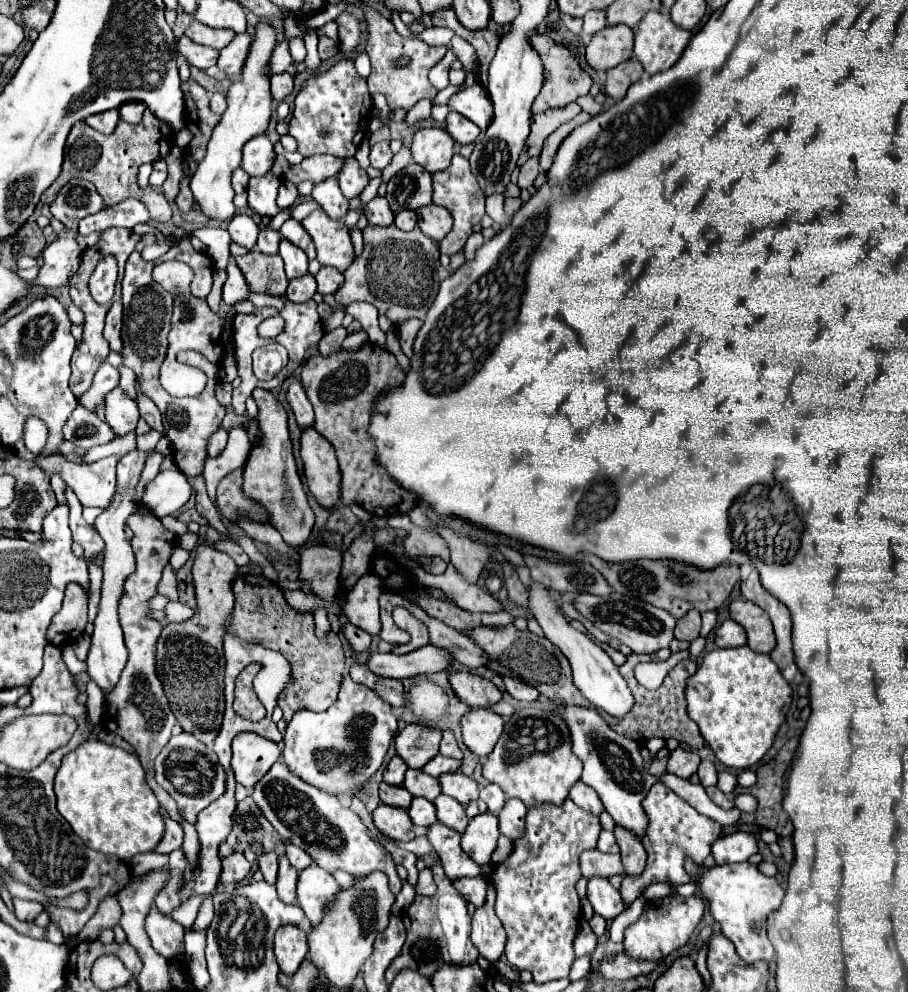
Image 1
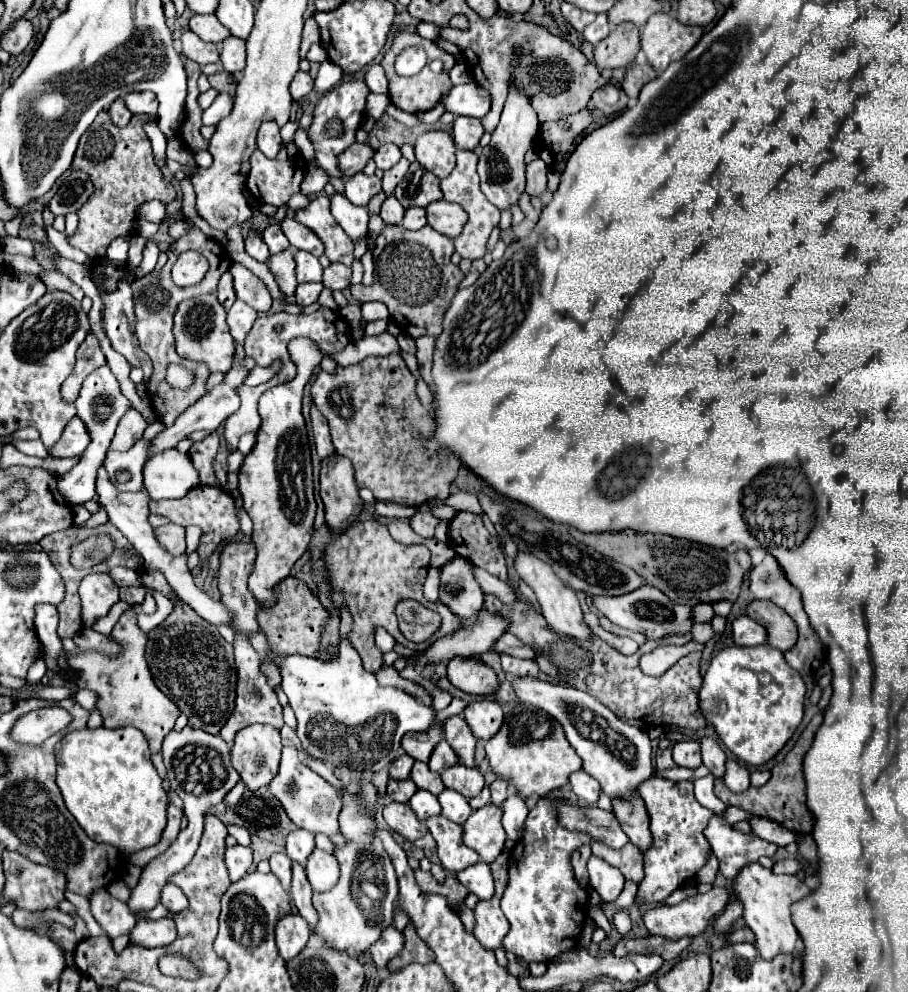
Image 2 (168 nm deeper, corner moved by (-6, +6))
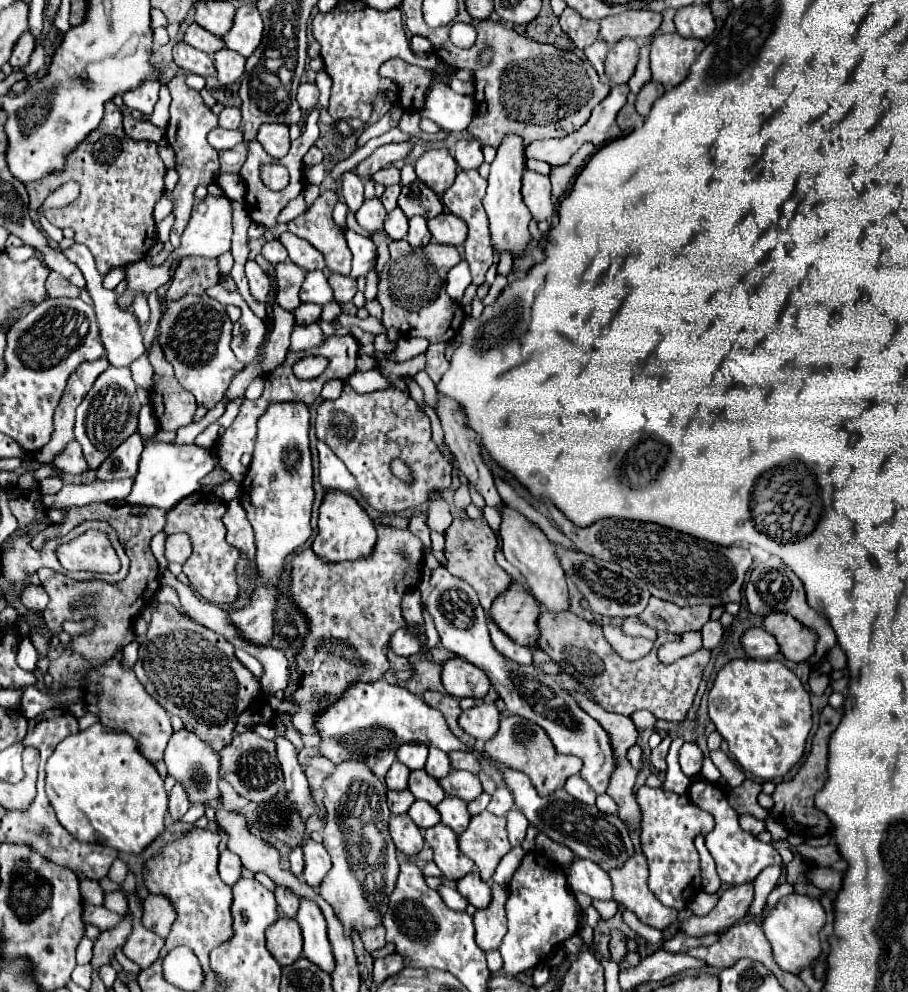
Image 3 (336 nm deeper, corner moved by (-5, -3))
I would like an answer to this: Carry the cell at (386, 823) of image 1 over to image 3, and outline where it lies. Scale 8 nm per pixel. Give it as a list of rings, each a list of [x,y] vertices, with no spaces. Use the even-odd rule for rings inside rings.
[[[408,814],[390,818],[390,836],[396,848],[406,856],[414,856],[424,848],[424,836]]]

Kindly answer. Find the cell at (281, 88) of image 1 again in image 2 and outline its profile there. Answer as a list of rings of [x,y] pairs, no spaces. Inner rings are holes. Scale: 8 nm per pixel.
[[[299,71],[295,75],[295,79],[291,81],[291,95],[293,95],[293,99],[295,101],[303,99],[311,89],[313,89],[313,77],[309,73],[305,73],[305,71]]]

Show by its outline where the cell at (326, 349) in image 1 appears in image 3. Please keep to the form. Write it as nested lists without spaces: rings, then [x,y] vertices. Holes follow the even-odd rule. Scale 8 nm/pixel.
[[[334,378],[334,380],[326,382],[326,386],[322,388],[322,398],[326,398],[326,400],[338,398],[338,396],[340,396],[340,392],[342,392],[342,388],[344,388],[344,384],[342,384],[342,382],[338,382],[338,380]]]

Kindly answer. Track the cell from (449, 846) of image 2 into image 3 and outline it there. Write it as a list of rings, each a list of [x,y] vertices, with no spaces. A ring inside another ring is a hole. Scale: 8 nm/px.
[[[440,822],[428,828],[424,838],[434,850],[434,862],[446,880],[460,880],[474,870],[474,862],[470,862],[470,858],[458,850],[458,836],[446,824]]]

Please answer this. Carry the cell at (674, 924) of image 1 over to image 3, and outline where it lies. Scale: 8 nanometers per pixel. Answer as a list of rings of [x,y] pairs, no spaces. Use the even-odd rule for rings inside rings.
[[[752,882],[732,886],[720,896],[718,904],[706,916],[692,914],[690,918],[684,918],[684,922],[680,922],[678,926],[678,932],[686,936],[706,936],[722,932],[746,916],[752,898],[754,898]]]

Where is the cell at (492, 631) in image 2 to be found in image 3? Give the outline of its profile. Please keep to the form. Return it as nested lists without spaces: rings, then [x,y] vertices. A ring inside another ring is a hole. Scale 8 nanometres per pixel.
[[[512,584],[504,594],[500,594],[488,612],[492,622],[520,646],[532,646],[536,642],[538,614],[538,602],[518,584]]]

